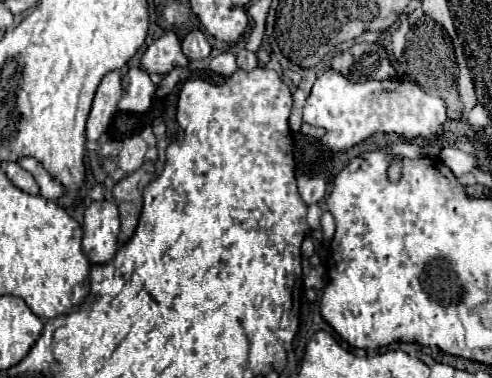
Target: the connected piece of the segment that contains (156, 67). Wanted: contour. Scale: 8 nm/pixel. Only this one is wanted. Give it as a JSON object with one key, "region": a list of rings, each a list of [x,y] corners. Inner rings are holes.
{"region":[[[166,31],[160,39],[156,39],[142,57],[142,67],[148,73],[170,73],[176,67],[186,67],[188,59],[182,53],[180,39],[174,31]]]}

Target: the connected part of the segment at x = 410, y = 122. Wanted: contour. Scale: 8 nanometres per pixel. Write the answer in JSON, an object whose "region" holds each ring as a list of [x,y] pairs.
{"region":[[[326,71],[312,85],[312,93],[304,105],[304,121],[326,129],[322,145],[328,151],[344,151],[366,141],[374,133],[398,133],[408,139],[436,139],[436,133],[446,123],[446,105],[440,97],[424,93],[412,81],[364,81],[350,83],[336,71]]]}

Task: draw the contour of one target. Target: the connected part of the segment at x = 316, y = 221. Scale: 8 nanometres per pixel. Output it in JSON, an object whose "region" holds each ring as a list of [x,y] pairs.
{"region":[[[314,204],[308,207],[306,220],[309,227],[312,230],[320,228],[321,216],[322,216],[322,211],[319,205]]]}

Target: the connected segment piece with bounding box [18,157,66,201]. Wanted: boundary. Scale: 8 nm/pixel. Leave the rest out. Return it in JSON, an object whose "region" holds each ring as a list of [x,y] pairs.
{"region":[[[24,157],[22,161],[18,161],[26,171],[30,171],[34,175],[34,179],[38,181],[40,185],[40,195],[46,197],[46,199],[52,199],[52,201],[58,201],[64,193],[66,193],[66,187],[62,183],[58,183],[36,159],[32,157]]]}

